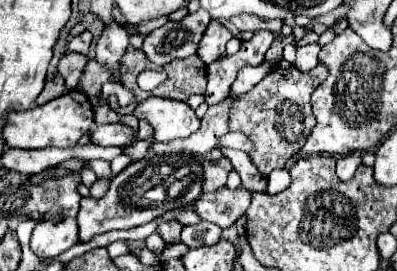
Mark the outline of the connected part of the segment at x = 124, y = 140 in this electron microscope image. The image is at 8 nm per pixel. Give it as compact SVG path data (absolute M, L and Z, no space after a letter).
M124 124L92 126L90 134L92 134L92 142L98 146L126 146L138 142L138 130Z

